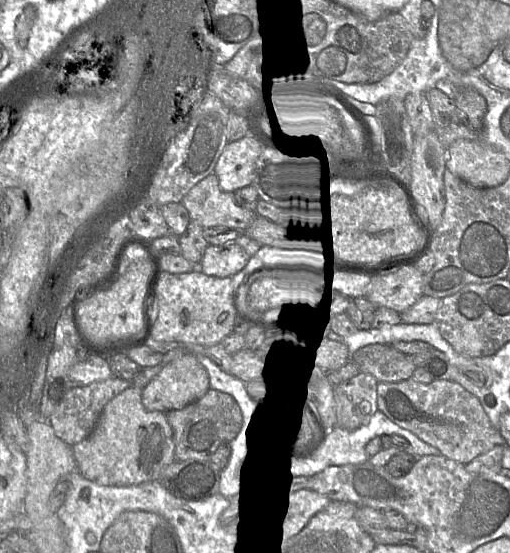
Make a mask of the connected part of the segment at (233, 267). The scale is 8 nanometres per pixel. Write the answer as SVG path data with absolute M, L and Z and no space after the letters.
M237 243L209 244L199 262L198 268L215 277L232 277L240 272L251 256Z

